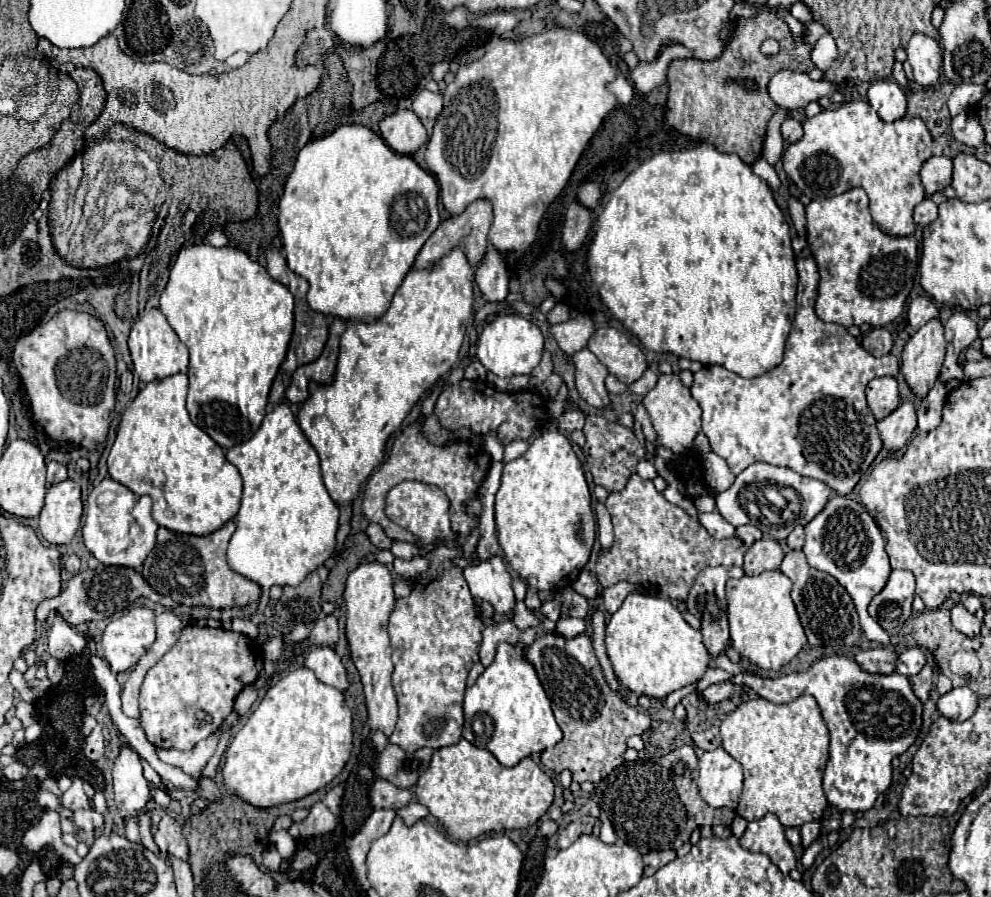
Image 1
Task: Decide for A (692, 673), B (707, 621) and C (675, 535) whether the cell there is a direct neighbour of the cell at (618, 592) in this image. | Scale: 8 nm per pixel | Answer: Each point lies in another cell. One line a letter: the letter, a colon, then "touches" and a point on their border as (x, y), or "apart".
A: touches (623, 600)
B: apart
C: touches (624, 581)

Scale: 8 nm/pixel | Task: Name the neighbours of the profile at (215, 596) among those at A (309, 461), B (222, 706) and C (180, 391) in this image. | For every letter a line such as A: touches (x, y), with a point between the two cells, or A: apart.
A: touches (235, 570)
B: apart
C: touches (195, 534)

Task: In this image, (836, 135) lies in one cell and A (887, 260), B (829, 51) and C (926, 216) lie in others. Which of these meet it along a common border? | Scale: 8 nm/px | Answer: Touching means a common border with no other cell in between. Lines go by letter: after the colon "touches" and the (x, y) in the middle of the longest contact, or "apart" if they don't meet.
A: touches (869, 210)
B: apart
C: touches (914, 209)

